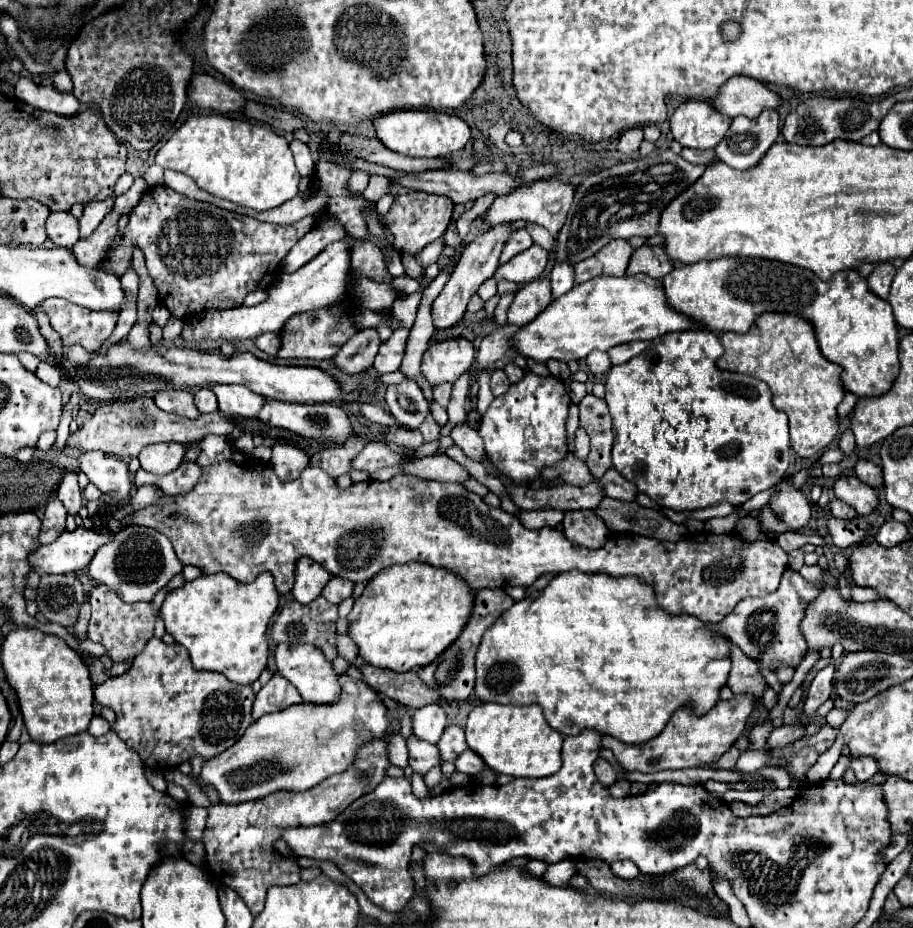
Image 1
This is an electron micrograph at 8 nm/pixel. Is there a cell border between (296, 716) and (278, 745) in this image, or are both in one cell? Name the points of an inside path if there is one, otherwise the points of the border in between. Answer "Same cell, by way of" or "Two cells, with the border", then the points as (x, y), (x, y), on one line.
Same cell, by way of (289, 733)

